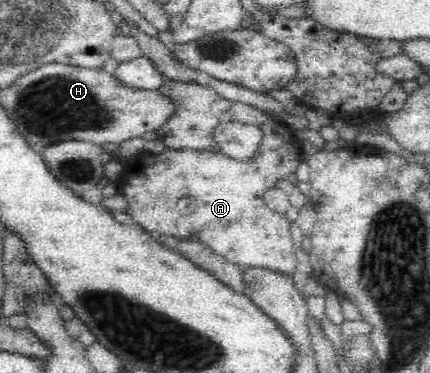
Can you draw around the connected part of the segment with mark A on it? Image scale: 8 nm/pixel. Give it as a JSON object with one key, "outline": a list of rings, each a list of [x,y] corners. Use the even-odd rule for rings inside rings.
{"outline":[[[268,116],[260,128],[263,130],[261,145],[258,155],[251,162],[241,162],[221,151],[208,149],[197,151],[167,148],[158,155],[139,153],[124,164],[123,174],[116,180],[118,193],[121,193],[128,203],[124,219],[150,234],[172,235],[181,240],[201,242],[224,260],[240,267],[267,267],[273,271],[293,274],[297,258],[289,232],[291,223],[285,218],[285,214],[274,212],[265,205],[264,195],[269,188],[276,187],[277,179],[287,179],[290,174],[295,174],[299,164],[304,161],[301,141],[296,138],[291,128]],[[181,197],[193,197],[195,210],[183,213],[181,209],[177,209],[177,201]]]}

